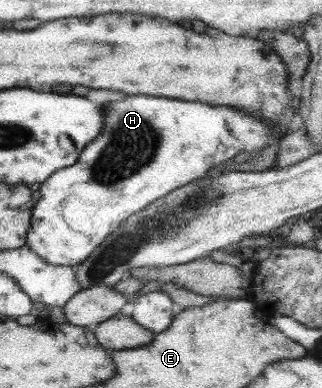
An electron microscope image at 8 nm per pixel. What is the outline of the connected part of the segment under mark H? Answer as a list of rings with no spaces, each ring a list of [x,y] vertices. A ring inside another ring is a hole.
[[[125,94],[119,101],[107,102],[101,121],[101,133],[83,147],[77,161],[54,171],[40,185],[40,198],[31,210],[31,227],[26,234],[25,246],[48,265],[75,268],[131,214],[165,196],[171,189],[203,177],[205,171],[233,159],[239,152],[253,155],[275,140],[273,129],[263,119],[249,113],[163,97]]]

